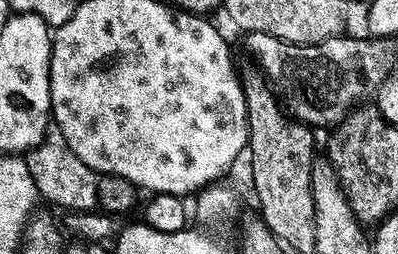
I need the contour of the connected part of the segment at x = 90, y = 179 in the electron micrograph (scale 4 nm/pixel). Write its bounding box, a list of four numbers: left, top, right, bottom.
[25,125,99,212]

